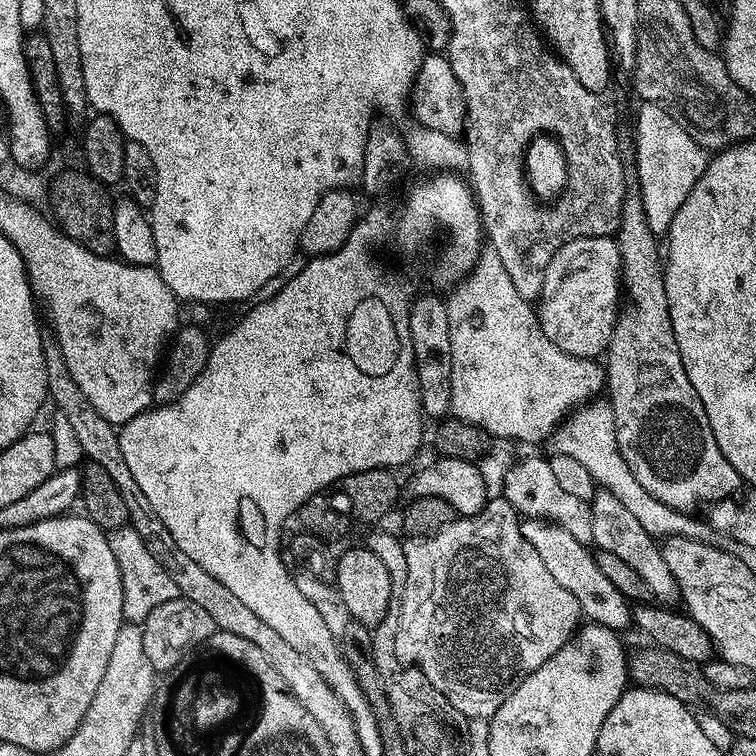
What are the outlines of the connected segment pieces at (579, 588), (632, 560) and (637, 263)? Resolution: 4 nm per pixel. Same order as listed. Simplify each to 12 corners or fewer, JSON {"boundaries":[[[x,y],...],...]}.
{"boundaries":[[[550,520],[520,529],[591,623],[617,634],[633,605],[589,545]],[[608,491],[590,501],[592,544],[627,562],[657,601],[675,601],[661,545]],[[624,198],[632,302],[604,358],[619,452],[663,505],[737,495],[674,338],[658,240]]]}

